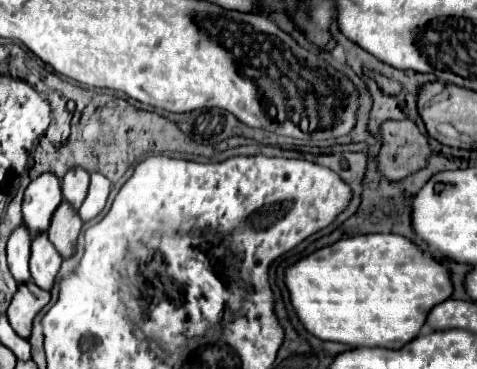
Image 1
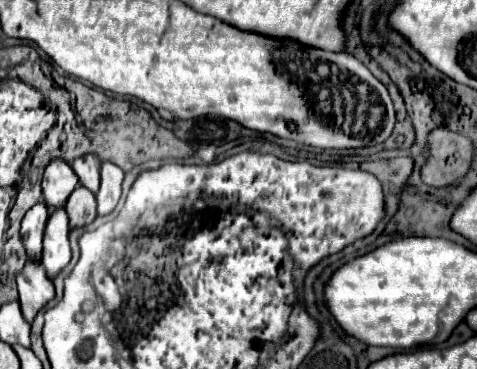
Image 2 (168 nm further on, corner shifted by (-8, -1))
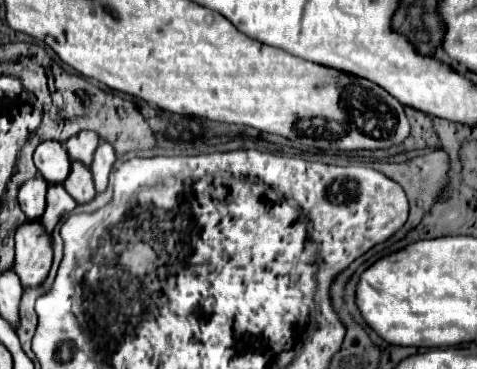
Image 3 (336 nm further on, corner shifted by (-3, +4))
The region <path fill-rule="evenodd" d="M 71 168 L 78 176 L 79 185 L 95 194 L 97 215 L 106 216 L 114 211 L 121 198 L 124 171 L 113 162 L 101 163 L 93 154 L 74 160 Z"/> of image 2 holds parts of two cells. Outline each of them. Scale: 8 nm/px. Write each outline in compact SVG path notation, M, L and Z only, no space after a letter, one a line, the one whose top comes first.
M93 154L83 156L72 162L72 170L78 176L79 185L96 194L101 183L101 160Z
M113 162L101 163L100 189L95 194L98 216L110 214L119 204L124 174L124 171Z

